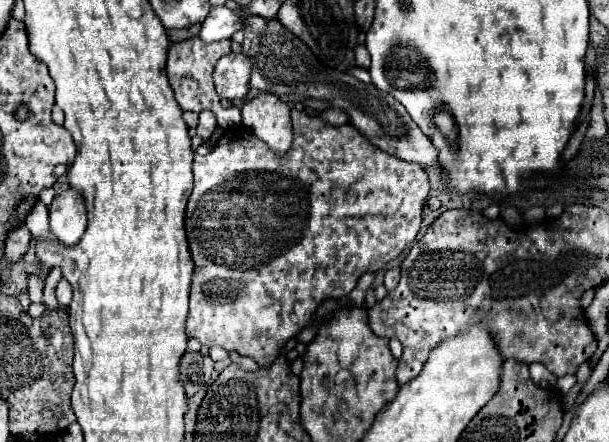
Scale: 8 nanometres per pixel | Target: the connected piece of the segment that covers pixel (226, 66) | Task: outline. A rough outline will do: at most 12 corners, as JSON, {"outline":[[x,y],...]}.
{"outline":[[228,54],[214,70],[216,92],[244,100],[250,92],[250,60]]}

